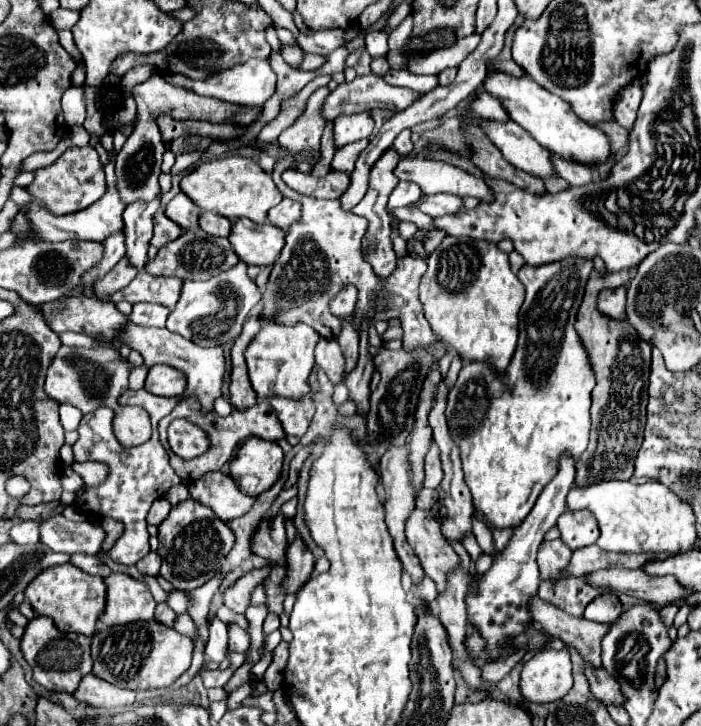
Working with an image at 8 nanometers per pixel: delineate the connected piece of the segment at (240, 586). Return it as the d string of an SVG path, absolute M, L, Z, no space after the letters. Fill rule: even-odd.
M263 565L259 569L253 569L251 573L245 573L243 577L239 577L235 583L231 583L225 593L223 593L223 603L233 609L235 613L245 613L249 599L251 599L251 591L257 587L257 583L261 579L265 579L269 575L269 571L273 569L273 565Z

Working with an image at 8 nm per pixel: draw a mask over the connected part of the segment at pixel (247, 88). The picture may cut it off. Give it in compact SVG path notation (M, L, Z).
M249 59L243 65L235 65L233 69L227 69L223 73L215 73L215 75L205 77L201 81L191 81L189 77L179 77L173 73L165 73L163 77L167 81L171 81L171 85L179 85L183 89L193 89L193 93L199 93L201 97L215 97L219 101L227 101L233 105L247 105L247 107L263 105L275 93L275 81L277 81L269 61L265 61L265 59Z

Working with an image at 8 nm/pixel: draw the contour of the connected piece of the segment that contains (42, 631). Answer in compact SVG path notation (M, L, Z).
M35 617L25 627L23 639L21 639L21 651L25 661L33 667L33 679L43 685L49 691L65 691L73 693L81 677L91 671L91 655L89 655L89 643L91 639L81 633L63 633L55 627L55 623L49 617Z

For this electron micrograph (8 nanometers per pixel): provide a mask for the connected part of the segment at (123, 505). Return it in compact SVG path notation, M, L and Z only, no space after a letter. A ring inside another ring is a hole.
M127 389L119 397L121 405L141 405L143 409L149 411L151 423L153 423L153 437L145 445L137 447L123 447L117 437L113 435L113 411L107 407L95 409L95 413L83 415L79 423L79 439L73 445L73 459L75 461L99 461L109 467L107 479L97 485L97 487L81 487L75 493L75 505L85 511L85 513L95 513L95 515L109 515L125 525L123 537L115 543L115 547L109 551L109 557L115 559L117 563L125 565L135 565L141 557L149 553L149 533L147 533L147 513L153 505L155 499L163 497L167 489L171 489L177 483L183 483L183 479L173 473L169 465L169 455L159 443L157 435L157 423L161 417L165 417L175 405L175 397L157 397L153 393L147 393L147 389L131 391Z

